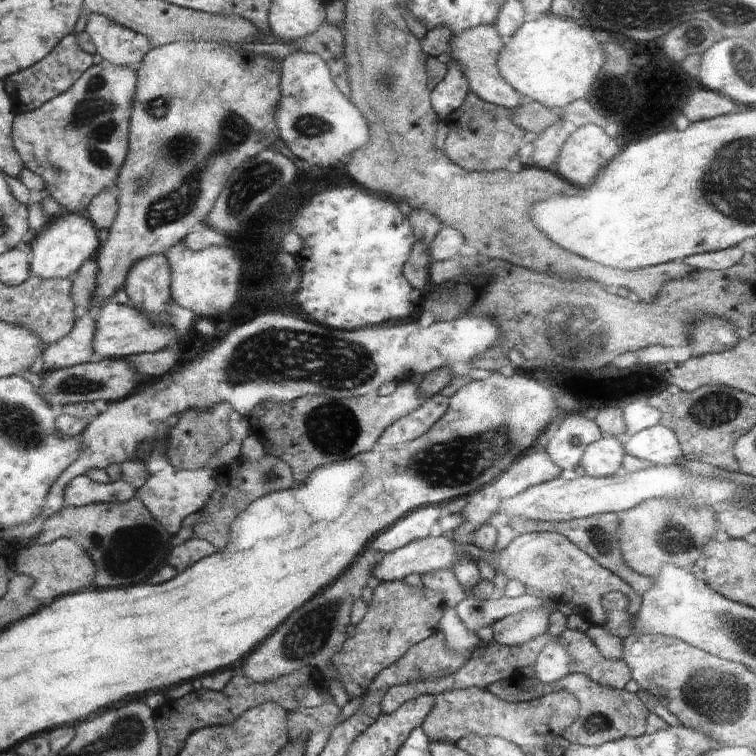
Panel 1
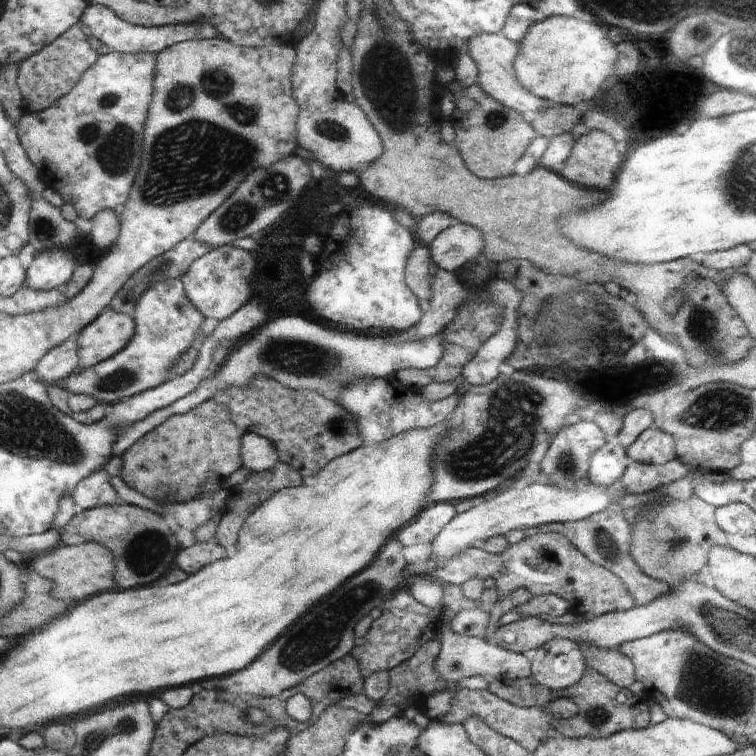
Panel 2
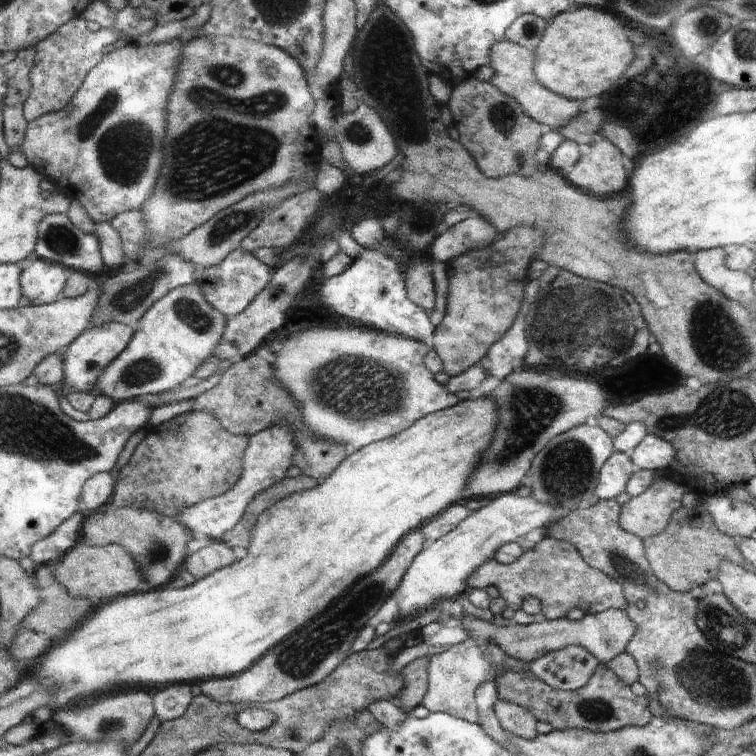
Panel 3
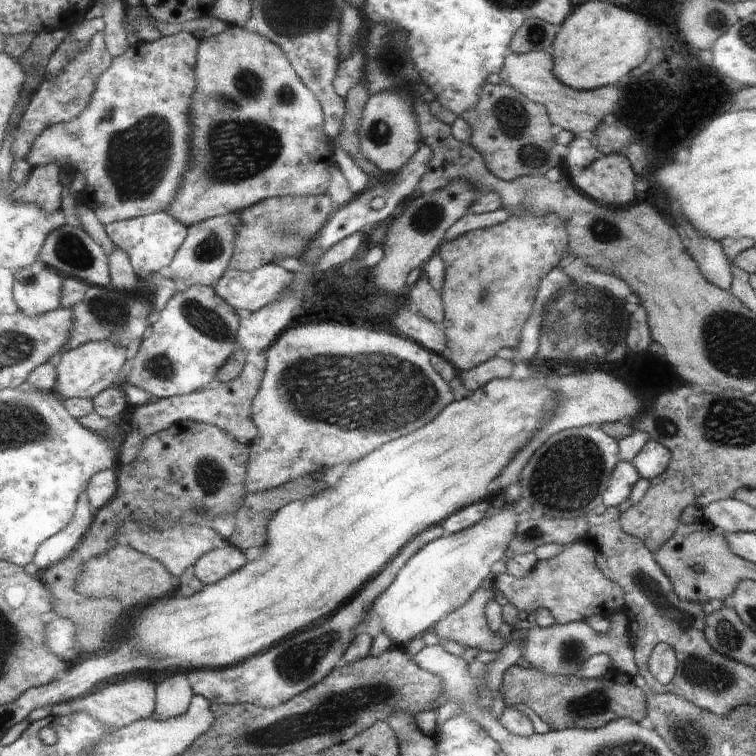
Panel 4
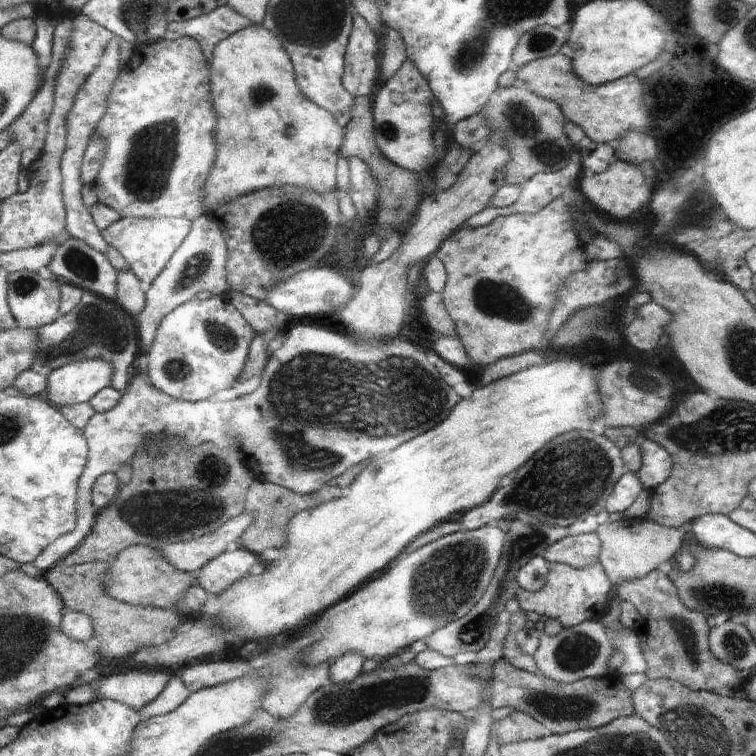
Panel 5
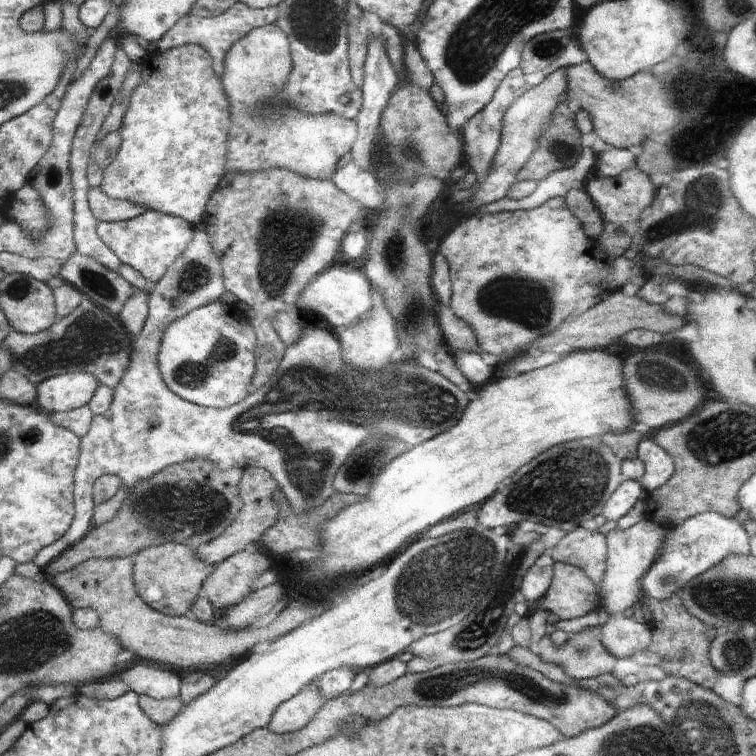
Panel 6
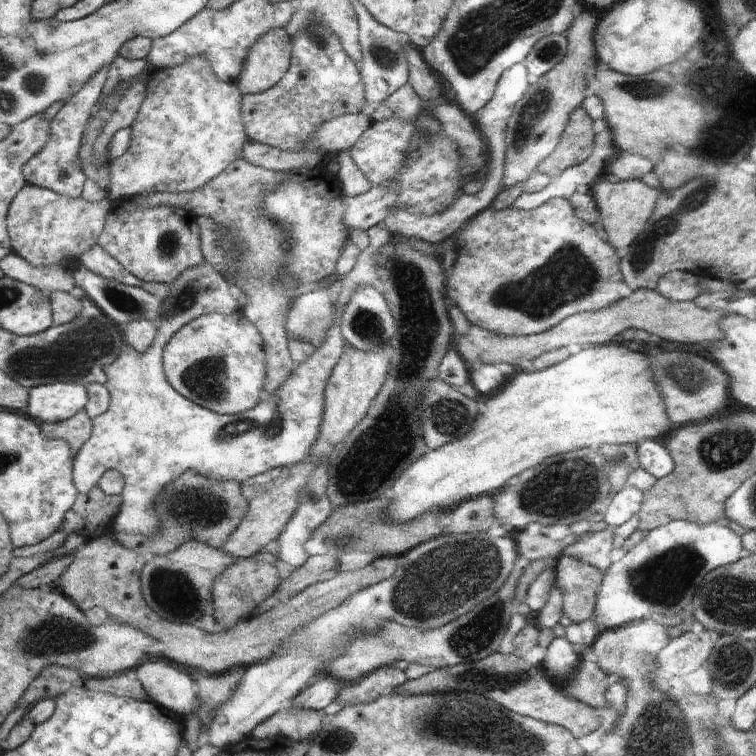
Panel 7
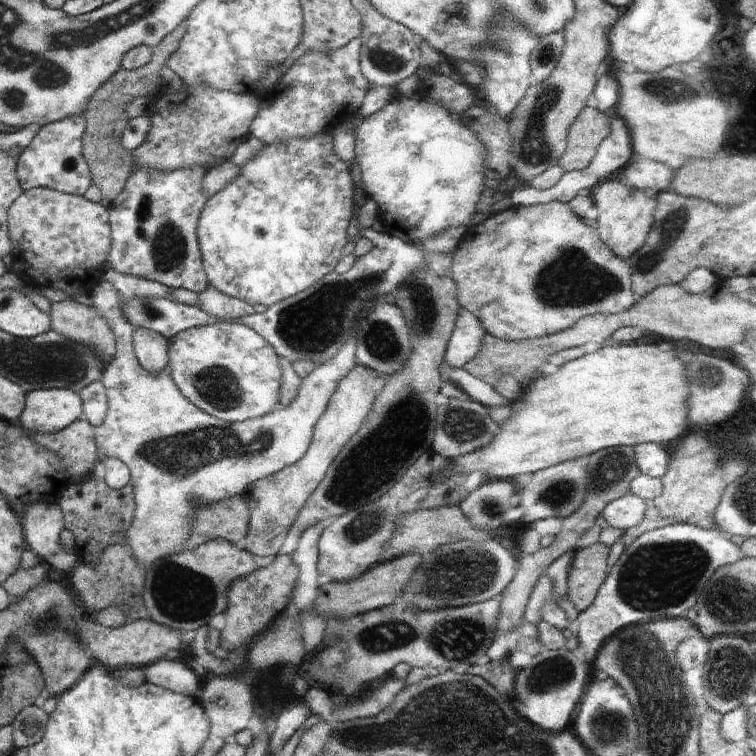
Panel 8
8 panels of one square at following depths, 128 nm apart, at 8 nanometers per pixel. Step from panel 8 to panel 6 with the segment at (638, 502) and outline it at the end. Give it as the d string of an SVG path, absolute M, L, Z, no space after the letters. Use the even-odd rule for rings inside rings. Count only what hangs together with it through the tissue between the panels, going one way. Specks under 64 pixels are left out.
M625 479L603 509L603 516L606 520L620 520L634 508L636 501L644 498L644 495L642 483Z

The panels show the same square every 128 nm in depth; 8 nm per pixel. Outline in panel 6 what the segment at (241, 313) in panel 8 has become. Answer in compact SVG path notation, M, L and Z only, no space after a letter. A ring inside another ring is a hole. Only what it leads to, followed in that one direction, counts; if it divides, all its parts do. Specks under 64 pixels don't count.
M203 224L195 226L194 240L187 246L180 258L173 261L161 281L148 295L147 318L140 333L132 339L131 363L127 366L123 380L113 389L114 398L110 408L104 413L94 415L92 430L83 438L83 453L80 467L76 474L75 504L77 518L67 537L54 545L48 546L35 559L41 571L47 570L52 562L57 561L69 549L81 542L92 530L92 484L100 474L118 476L127 493L140 481L153 477L168 466L191 461L195 458L207 458L216 462L219 468L230 469L235 465L259 467L266 470L279 483L284 496L291 502L296 514L306 512L308 508L322 506L332 490L334 473L342 468L352 452L370 440L372 436L394 438L404 444L416 446L432 436L454 426L468 406L468 396L443 374L433 372L419 362L392 362L384 370L358 370L344 362L344 340L330 330L314 328L316 324L303 322L302 338L287 348L283 362L274 377L258 390L252 390L242 402L228 408L210 408L188 402L180 398L164 382L159 370L157 355L163 333L168 324L185 316L199 307L219 301L225 293L220 260L215 256L207 230Z

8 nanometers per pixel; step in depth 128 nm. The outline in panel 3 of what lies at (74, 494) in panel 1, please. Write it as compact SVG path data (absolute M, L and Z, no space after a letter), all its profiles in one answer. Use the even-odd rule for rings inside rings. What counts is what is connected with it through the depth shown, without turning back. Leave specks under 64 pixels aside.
M100 472L87 482L83 494L85 512L91 514L105 508L110 503L115 490L114 475L114 472Z

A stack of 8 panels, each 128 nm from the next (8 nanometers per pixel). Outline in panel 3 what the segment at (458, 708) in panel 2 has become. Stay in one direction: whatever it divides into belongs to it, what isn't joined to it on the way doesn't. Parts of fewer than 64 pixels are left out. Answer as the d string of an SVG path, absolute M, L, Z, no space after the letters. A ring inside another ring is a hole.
M498 699L495 706L495 714L503 725L503 729L510 736L514 734L526 738L526 740L538 737L535 714L532 714L527 707Z

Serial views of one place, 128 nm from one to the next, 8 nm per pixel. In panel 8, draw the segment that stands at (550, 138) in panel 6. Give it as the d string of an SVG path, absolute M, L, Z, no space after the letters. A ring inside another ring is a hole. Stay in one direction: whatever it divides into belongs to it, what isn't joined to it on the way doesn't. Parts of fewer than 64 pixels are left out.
M587 107L571 125L567 152L559 165L565 172L584 170L595 158L604 138L610 134L611 113Z

